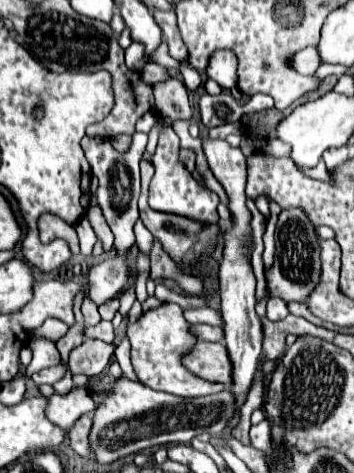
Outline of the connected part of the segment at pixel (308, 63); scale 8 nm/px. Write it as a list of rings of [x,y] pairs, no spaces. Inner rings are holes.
[[[307,47],[301,53],[297,51],[291,57],[291,67],[295,67],[295,71],[299,71],[301,75],[313,75],[319,65],[321,65],[321,61],[319,61],[315,47]]]

